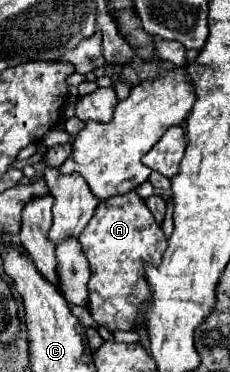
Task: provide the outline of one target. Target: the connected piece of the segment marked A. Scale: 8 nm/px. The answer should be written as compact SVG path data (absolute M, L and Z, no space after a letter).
M131 191L127 195L113 195L95 209L91 223L79 237L81 249L87 255L91 277L87 283L87 307L97 325L109 331L133 329L133 323L147 301L147 283L143 283L143 263L157 263L167 249L167 239L155 223L143 199Z

